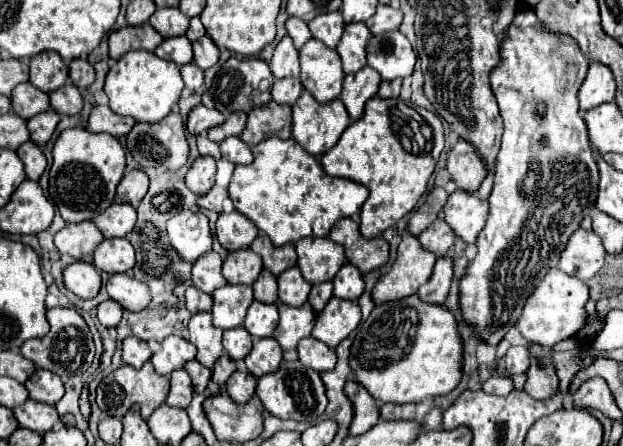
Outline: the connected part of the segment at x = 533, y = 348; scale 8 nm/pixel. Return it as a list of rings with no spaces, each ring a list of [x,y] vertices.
[[[530,344],[530,366],[526,370],[526,384],[524,390],[532,398],[548,398],[558,390],[558,376],[556,366],[552,362],[552,350],[540,344]]]

